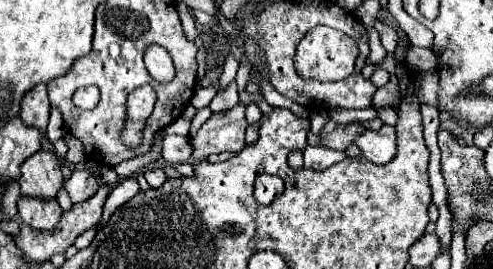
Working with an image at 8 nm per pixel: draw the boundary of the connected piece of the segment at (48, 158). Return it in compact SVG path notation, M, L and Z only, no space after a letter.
M36 152L22 164L22 196L54 200L56 192L62 188L62 182L64 178L60 170L60 158L54 152Z

